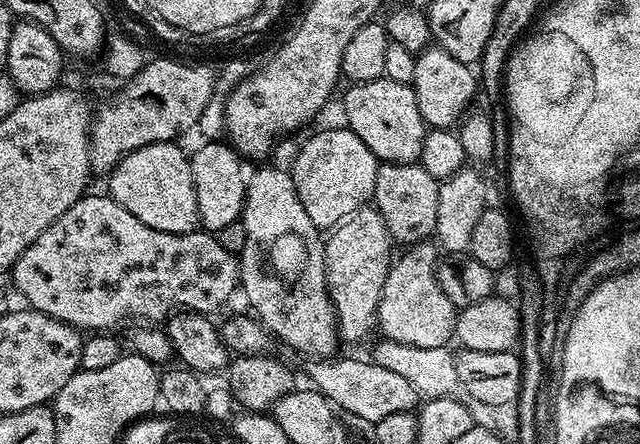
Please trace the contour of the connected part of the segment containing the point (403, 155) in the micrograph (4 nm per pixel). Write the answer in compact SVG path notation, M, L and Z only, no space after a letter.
M382 77L366 83L355 83L346 88L345 100L341 103L342 109L345 110L346 121L344 120L344 122L347 124L348 130L353 131L355 137L359 137L359 141L363 141L363 145L367 145L367 149L371 149L373 156L381 163L418 162L423 149L427 124L419 113L419 101L415 101L412 86Z

